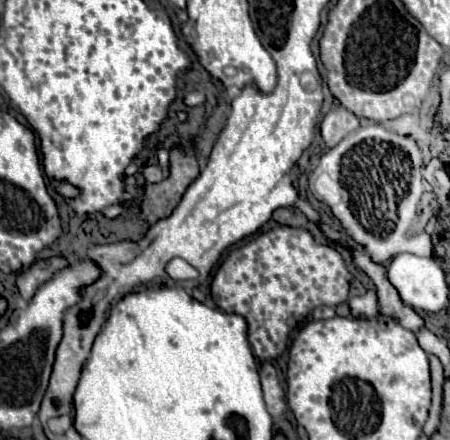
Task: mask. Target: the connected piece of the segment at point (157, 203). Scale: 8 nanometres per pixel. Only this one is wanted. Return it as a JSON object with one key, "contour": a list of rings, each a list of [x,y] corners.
{"contour":[[[181,147],[171,149],[169,159],[169,177],[161,183],[145,183],[143,201],[141,201],[141,219],[155,223],[163,217],[169,217],[179,205],[185,189],[199,175],[199,165],[195,157],[187,157]]]}

